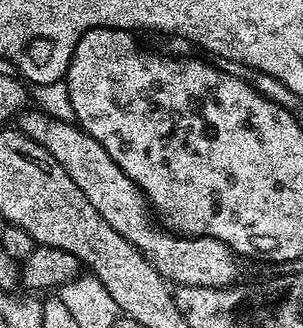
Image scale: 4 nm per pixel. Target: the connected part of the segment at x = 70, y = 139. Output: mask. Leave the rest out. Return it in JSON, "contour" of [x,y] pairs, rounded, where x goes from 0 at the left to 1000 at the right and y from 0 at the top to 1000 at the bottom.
{"contour":[[[69,338],[59,357],[63,399],[162,463],[178,494],[191,494],[191,506],[205,506],[205,518],[244,543],[244,567],[284,591],[297,628],[310,628],[310,640],[323,640],[323,652],[337,652],[337,665],[350,665],[350,677],[363,677],[363,689],[376,689],[376,701],[389,701],[416,738],[446,750],[545,854],[581,872],[696,878],[759,878],[782,863],[782,771],[690,720],[611,720],[545,701],[508,668],[505,637],[475,601],[475,582],[416,534],[389,494],[376,494],[376,482],[363,482],[363,470],[350,470],[343,448],[294,402],[241,372],[165,357],[145,338],[92,338]]]}

